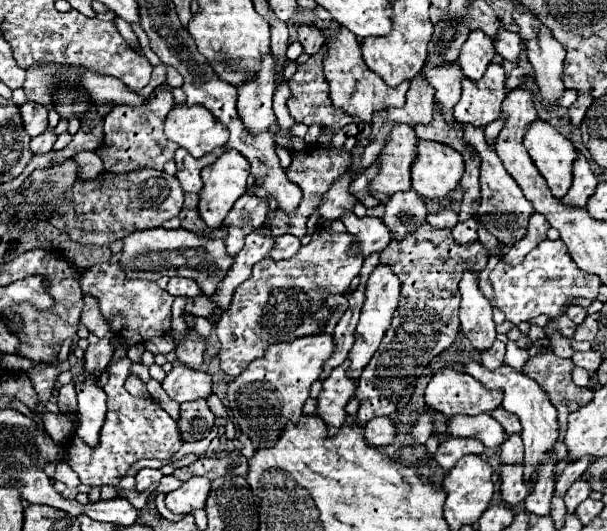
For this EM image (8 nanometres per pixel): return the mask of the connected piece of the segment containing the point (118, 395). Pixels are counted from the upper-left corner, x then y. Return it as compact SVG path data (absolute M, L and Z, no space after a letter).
M122 358L114 364L110 364L110 368L108 368L110 380L104 386L104 392L108 396L108 412L106 412L106 422L100 432L100 446L88 448L86 444L82 444L82 440L78 436L74 436L68 442L70 466L78 474L82 484L118 486L134 462L138 462L142 458L168 460L182 446L182 440L178 434L178 424L160 408L158 402L140 400L140 398L134 398L126 392L124 380L128 376L130 364L132 364L130 358Z

